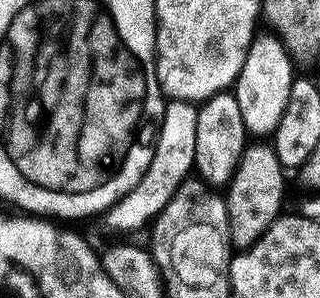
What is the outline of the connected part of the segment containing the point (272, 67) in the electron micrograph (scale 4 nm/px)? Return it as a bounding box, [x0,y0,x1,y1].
[234,32,294,136]

